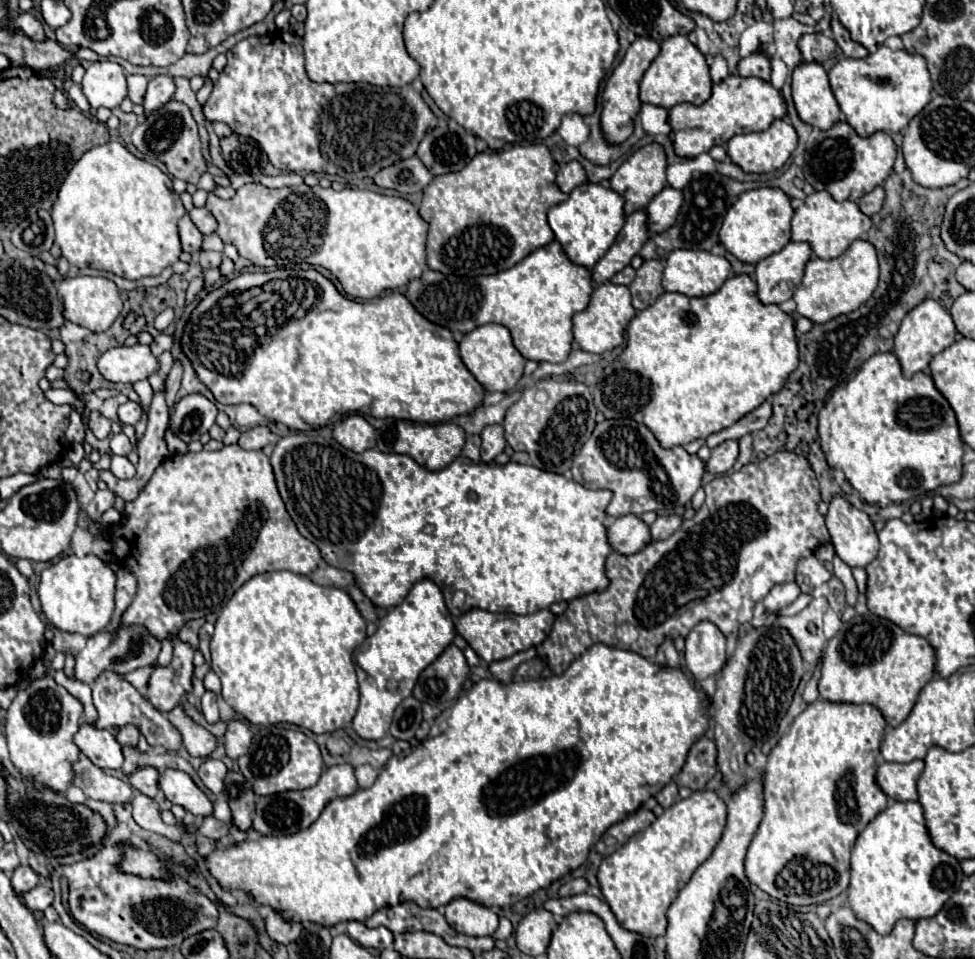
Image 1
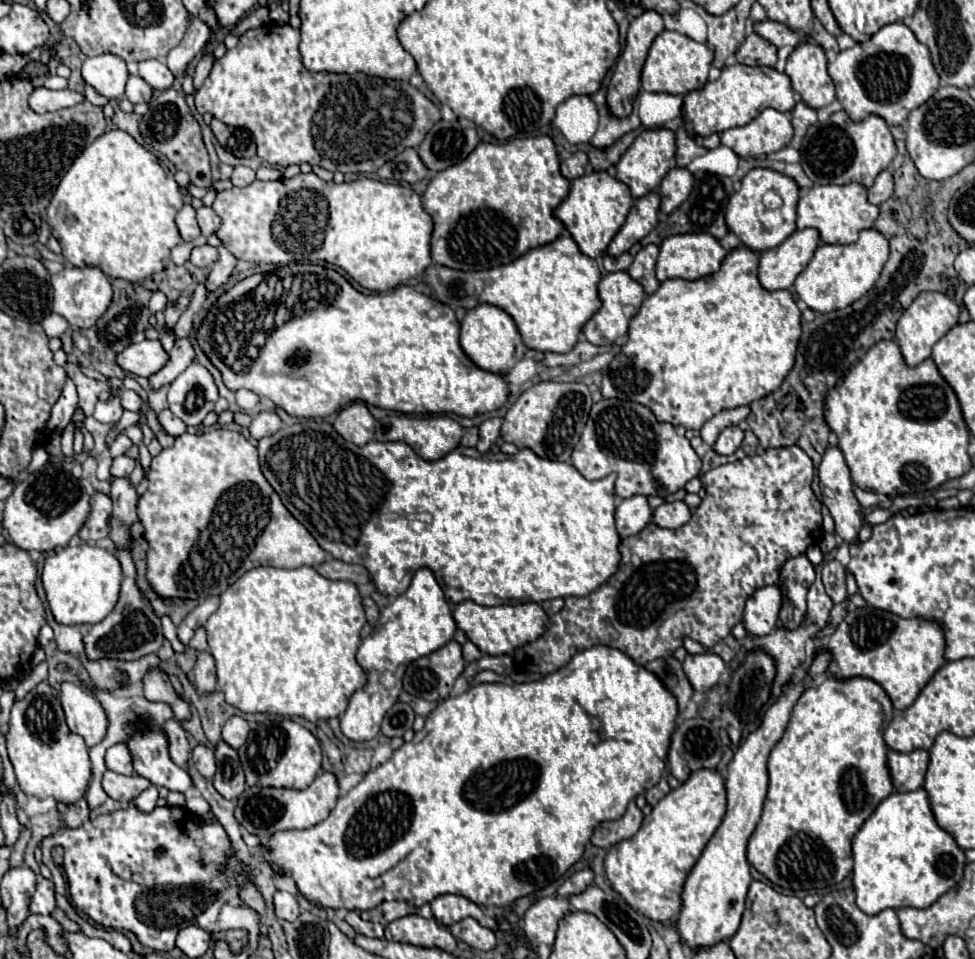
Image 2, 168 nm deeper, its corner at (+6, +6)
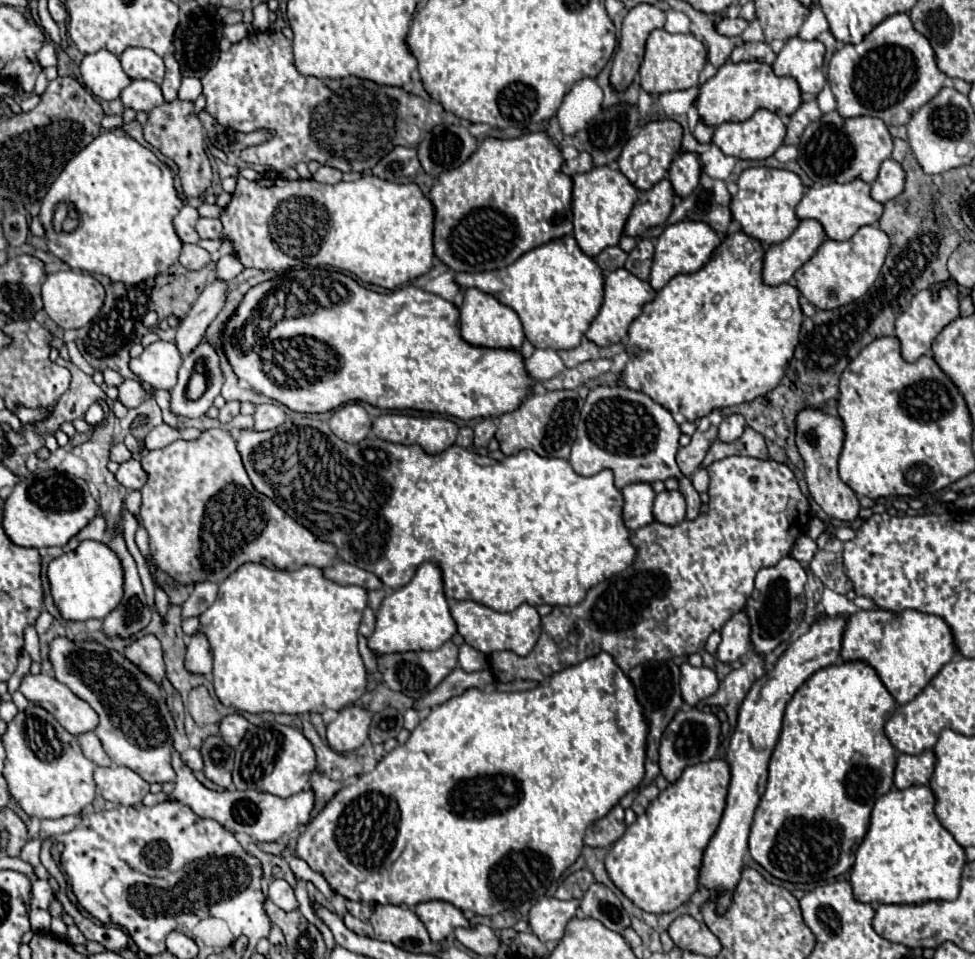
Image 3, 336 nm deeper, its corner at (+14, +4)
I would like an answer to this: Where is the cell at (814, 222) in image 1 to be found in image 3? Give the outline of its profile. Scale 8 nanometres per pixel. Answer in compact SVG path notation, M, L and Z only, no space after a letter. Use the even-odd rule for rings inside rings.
M854 179L850 183L828 183L806 189L802 201L796 207L796 217L800 221L804 219L816 219L822 227L828 239L834 241L846 241L850 239L860 227L864 225L876 225L882 215L882 205L870 197L870 185L862 183L860 179Z

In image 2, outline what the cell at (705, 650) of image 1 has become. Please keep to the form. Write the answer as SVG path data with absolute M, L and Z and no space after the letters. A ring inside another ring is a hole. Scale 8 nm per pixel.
M706 651L704 655L686 655L682 665L690 685L694 687L694 691L700 693L712 689L720 681L722 673L726 671L724 661L710 651Z

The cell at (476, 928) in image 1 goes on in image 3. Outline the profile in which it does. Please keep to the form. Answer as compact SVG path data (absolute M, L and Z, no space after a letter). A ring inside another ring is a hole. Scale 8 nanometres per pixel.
M426 901L416 907L416 915L424 923L434 943L444 941L456 927L468 927L468 919L458 907L446 901Z

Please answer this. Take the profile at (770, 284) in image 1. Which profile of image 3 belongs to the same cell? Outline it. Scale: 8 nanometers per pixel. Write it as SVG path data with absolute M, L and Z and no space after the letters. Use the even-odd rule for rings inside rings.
M814 219L800 221L798 229L786 241L766 249L762 281L766 285L790 283L794 271L816 253L824 239L826 235L820 223L814 223Z

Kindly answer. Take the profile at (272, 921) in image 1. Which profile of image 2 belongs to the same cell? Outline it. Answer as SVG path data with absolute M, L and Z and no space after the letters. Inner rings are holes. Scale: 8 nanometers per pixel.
M276 891L274 895L274 905L276 905L276 915L286 921L294 921L300 915L300 907L296 901L296 895L288 891Z

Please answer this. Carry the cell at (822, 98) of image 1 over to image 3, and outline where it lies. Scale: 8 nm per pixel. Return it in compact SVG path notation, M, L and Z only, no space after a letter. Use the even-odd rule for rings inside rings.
M794 37L786 41L772 69L778 77L796 79L802 93L818 95L826 85L822 65L824 65L824 45L820 41L802 41Z

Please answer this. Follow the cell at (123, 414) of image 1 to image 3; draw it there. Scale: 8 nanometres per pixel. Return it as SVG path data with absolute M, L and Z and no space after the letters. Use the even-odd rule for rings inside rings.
M124 381L120 387L118 387L118 401L128 407L128 409L134 409L138 407L150 393L142 389L142 383L140 381Z

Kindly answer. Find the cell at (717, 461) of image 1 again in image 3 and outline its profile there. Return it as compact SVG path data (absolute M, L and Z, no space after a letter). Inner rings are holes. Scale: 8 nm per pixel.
M730 415L720 425L718 441L732 443L732 441L736 441L742 435L742 431L744 431L744 419L742 419L742 415Z

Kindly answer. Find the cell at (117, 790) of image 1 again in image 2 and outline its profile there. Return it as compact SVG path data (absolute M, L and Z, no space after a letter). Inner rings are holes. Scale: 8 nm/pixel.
M106 771L104 773L104 779L102 779L102 787L104 791L116 799L116 801L122 801L122 803L130 803L134 801L144 789L148 789L152 783L146 781L144 777L140 775L120 775L120 773L114 773L114 771Z

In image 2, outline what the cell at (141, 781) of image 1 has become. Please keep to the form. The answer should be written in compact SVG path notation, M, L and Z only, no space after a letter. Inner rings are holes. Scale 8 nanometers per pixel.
M116 743L112 745L108 751L106 751L106 767L110 771L116 771L116 773L122 773L122 775L132 775L134 769L132 769L132 757L130 757L130 751L124 743Z

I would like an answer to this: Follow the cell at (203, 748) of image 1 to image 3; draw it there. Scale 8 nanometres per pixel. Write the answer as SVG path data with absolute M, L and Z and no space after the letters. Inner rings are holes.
M146 635L138 641L134 641L126 653L124 653L138 669L142 669L154 683L162 683L166 677L166 667L164 667L164 657L160 643L154 635Z

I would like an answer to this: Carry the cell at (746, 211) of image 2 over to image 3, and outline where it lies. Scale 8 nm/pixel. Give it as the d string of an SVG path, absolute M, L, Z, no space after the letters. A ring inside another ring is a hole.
M752 167L746 169L738 179L738 193L730 201L730 213L748 237L758 239L762 245L774 245L788 239L798 227L800 221L794 207L802 199L802 193L804 185L796 173L772 167Z

